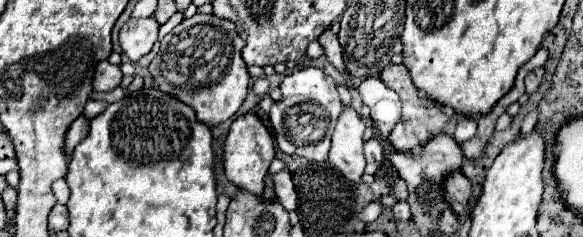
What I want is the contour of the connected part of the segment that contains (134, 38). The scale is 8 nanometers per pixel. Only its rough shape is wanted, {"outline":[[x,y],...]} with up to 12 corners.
{"outline":[[153,16],[127,20],[119,34],[125,56],[137,62],[157,42]]}

